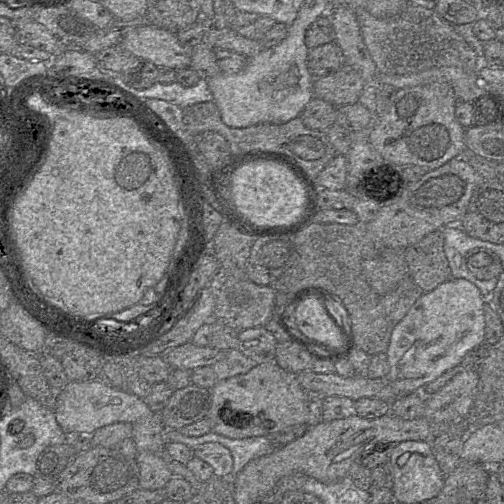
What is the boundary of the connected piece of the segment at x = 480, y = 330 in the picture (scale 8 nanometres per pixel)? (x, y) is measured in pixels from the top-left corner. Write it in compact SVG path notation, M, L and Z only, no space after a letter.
M452 277L416 300L394 327L386 351L390 369L385 379L399 396L421 392L428 383L457 366L467 352L484 343L486 301L475 284Z

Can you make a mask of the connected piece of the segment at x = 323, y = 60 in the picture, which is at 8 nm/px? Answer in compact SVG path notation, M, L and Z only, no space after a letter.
M335 41L317 46L308 51L307 67L314 79L333 73L344 65L344 55Z

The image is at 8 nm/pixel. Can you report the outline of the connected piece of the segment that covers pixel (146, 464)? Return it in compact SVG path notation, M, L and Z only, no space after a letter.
M138 451L136 460L139 467L139 488L145 490L165 488L172 473L161 453Z

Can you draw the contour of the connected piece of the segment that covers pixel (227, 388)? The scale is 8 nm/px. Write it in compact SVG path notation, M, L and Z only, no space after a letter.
M275 362L258 364L247 373L217 380L210 390L211 405L206 418L211 431L220 435L234 439L265 436L307 423L305 390L294 374Z

